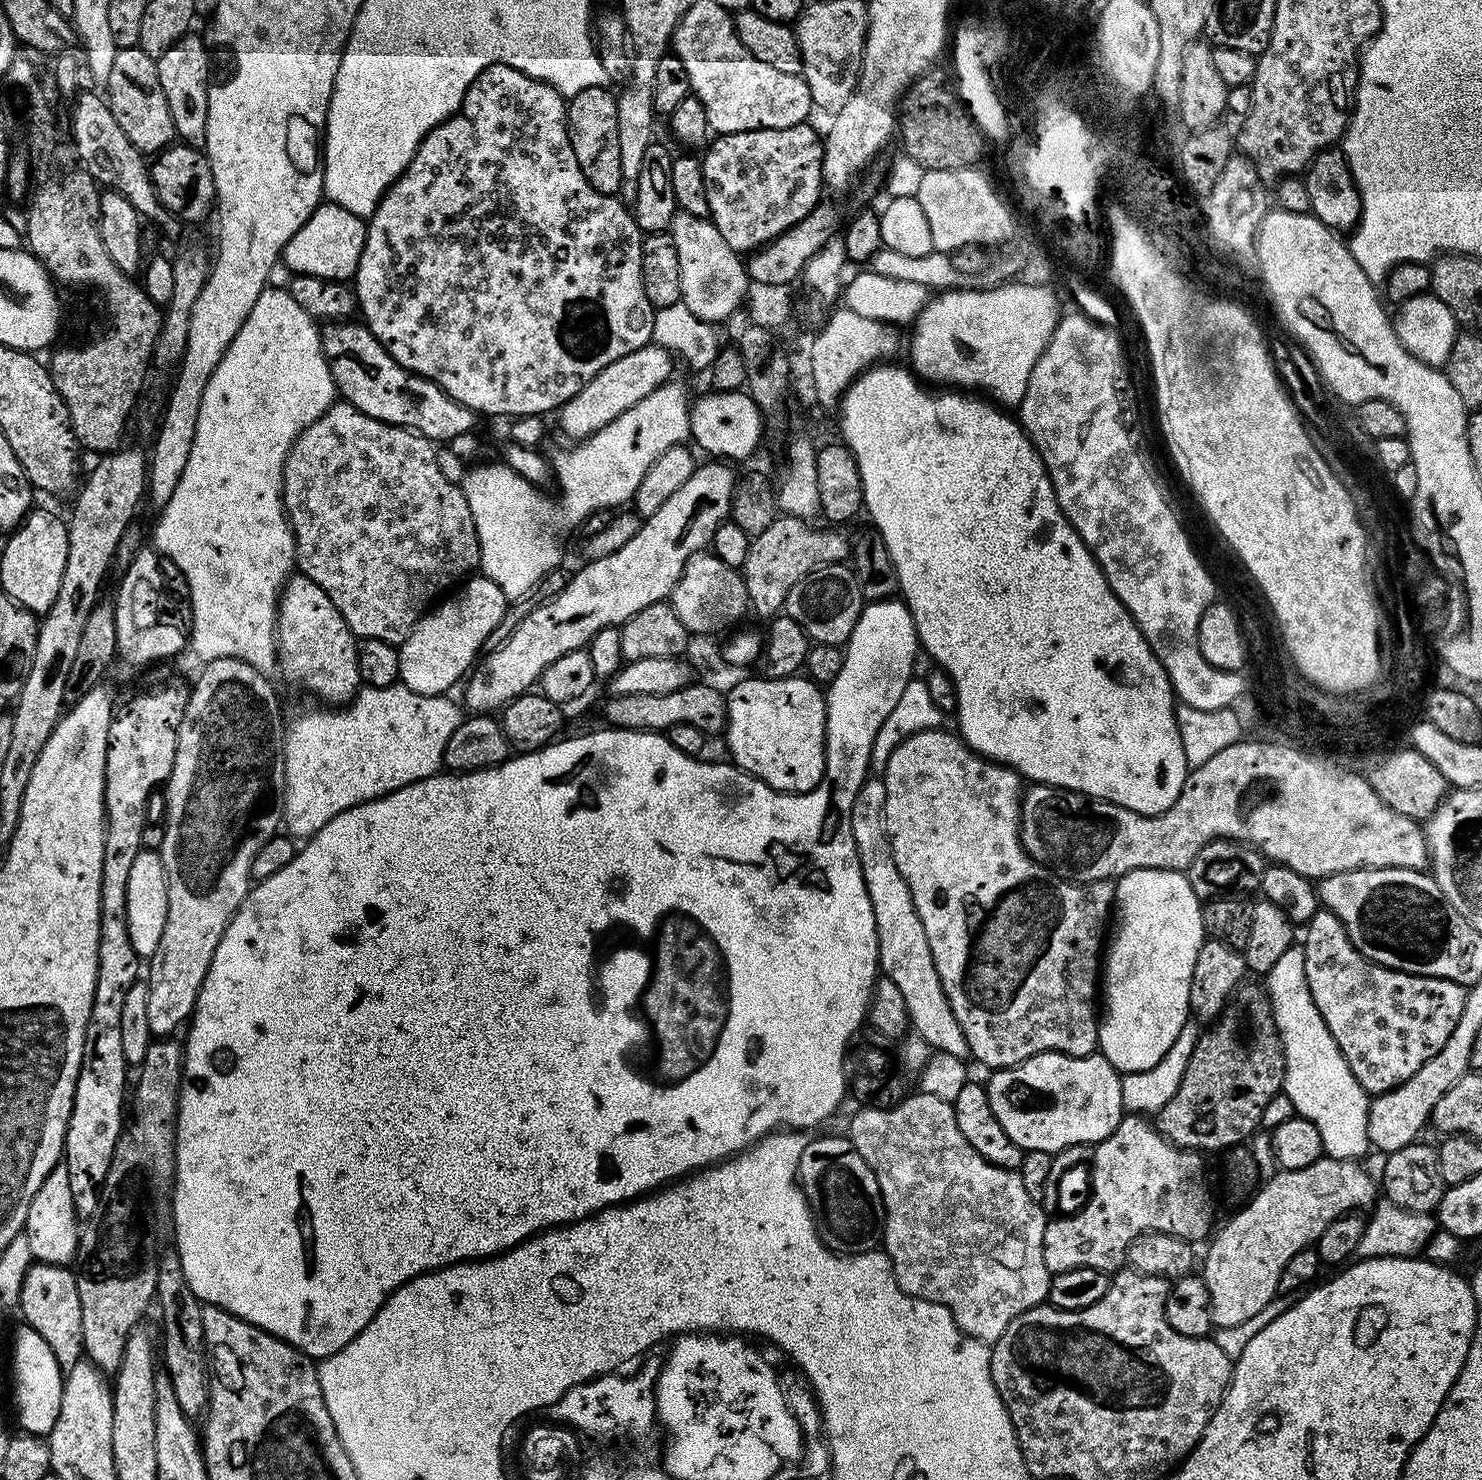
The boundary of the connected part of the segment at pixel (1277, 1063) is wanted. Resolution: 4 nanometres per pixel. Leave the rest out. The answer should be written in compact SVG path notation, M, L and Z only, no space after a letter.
M1241 983L1236 989L1224 1011L1213 1023L1217 1024L1209 1032L1208 1029L1201 1031L1174 1098L1170 1098L1170 1102L1155 1113L1156 1129L1171 1144L1191 1148L1193 1152L1201 1154L1220 1152L1223 1148L1231 1150L1243 1145L1257 1135L1263 1122L1263 1111L1270 1100L1281 1095L1284 1087L1284 1047L1280 1041L1280 1031L1276 1029L1272 1017L1272 1004L1268 1001L1267 991L1261 985L1259 988L1256 984L1248 983Z

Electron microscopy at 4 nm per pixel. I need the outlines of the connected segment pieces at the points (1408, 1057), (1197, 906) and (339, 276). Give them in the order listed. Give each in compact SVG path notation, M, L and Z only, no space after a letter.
M1319 911L1309 918L1308 933L1302 941L1306 982L1310 986L1314 1006L1318 1006L1318 1014L1322 1014L1330 1034L1334 1034L1334 1042L1338 1042L1354 1078L1358 1078L1364 1091L1373 1097L1383 1092L1393 1092L1411 1076L1417 1076L1422 1066L1426 1066L1426 1062L1430 1062L1430 1058L1434 1058L1434 1054L1446 1046L1446 1038L1454 1034L1454 1026L1458 1026L1458 1018L1462 1018L1465 989L1447 982L1429 980L1426 976L1393 972L1365 960L1353 949L1343 922L1330 911Z
M1135 868L1115 881L1114 904L1118 912L1120 908L1120 925L1116 928L1116 937L1113 938L1112 945L1109 948L1107 945L1106 959L1102 964L1102 1015L1098 1020L1098 1052L1099 1055L1109 1060L1115 1066L1116 1071L1121 1074L1150 1070L1150 1066L1162 1062L1166 1050L1170 1050L1170 1046L1174 1046L1174 1038L1178 1038L1178 1034L1182 1034L1182 1026L1190 1019L1190 978L1194 974L1194 962L1198 958L1198 950L1204 944L1206 933L1202 900L1196 897L1196 892L1186 877L1184 872L1171 872L1157 868Z
M321 203L312 217L300 227L298 234L286 242L282 264L292 274L317 276L323 280L351 281L358 270L367 233L365 221L361 217L350 214L350 210L337 204Z

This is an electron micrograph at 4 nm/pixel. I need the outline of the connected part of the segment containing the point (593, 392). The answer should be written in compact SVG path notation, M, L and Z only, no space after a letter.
M653 342L626 354L626 358L610 362L610 366L603 368L591 382L582 386L582 390L578 390L578 394L574 394L574 398L570 398L558 409L561 430L573 436L571 439L576 442L602 430L614 418L642 402L642 398L649 396L655 388L669 383L673 379L672 360L673 353Z

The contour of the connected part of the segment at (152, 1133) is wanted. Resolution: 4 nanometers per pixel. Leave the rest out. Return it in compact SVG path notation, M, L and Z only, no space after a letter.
M156 1038L146 1050L144 1063L139 1065L140 1077L136 1080L136 1093L130 1096L130 1115L120 1133L116 1143L116 1155L110 1162L110 1170L104 1179L104 1186L100 1190L100 1201L92 1216L87 1217L80 1234L80 1246L78 1252L78 1271L76 1281L78 1282L78 1299L82 1302L82 1322L80 1323L79 1339L84 1340L84 1352L89 1361L95 1364L101 1372L114 1374L120 1369L122 1354L126 1350L126 1342L130 1334L141 1323L140 1315L152 1304L156 1294L156 1283L158 1282L159 1262L158 1253L160 1248L160 1224L167 1225L172 1215L172 1185L176 1182L176 1102L180 1095L180 1078L184 1074L184 1049L179 1043L175 1044L172 1038Z

